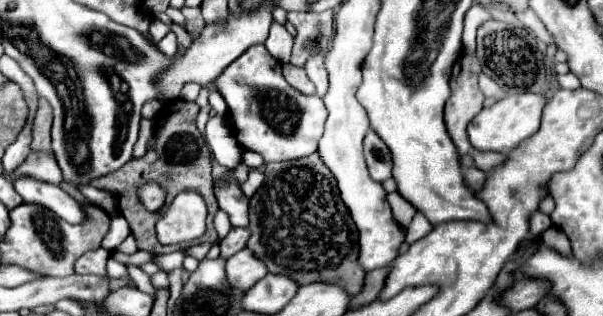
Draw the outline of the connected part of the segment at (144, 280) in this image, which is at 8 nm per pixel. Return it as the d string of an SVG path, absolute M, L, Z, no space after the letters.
M127 265L127 271L129 271L129 277L135 281L135 287L137 287L139 291L145 291L145 293L149 293L149 295L155 297L157 289L153 287L151 277L149 277L147 273L143 273L143 271L141 271L139 267L135 267L135 265Z

